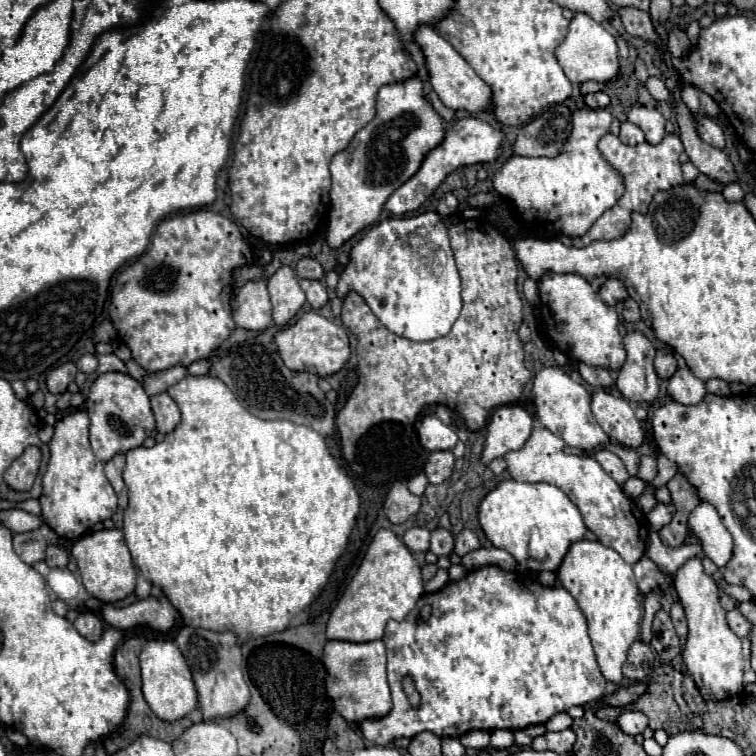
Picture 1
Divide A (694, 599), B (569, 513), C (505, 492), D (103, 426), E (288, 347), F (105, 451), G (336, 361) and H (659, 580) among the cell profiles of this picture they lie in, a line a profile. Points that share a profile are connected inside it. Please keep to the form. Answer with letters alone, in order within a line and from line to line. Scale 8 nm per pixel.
A
B C
D F
E G
H

